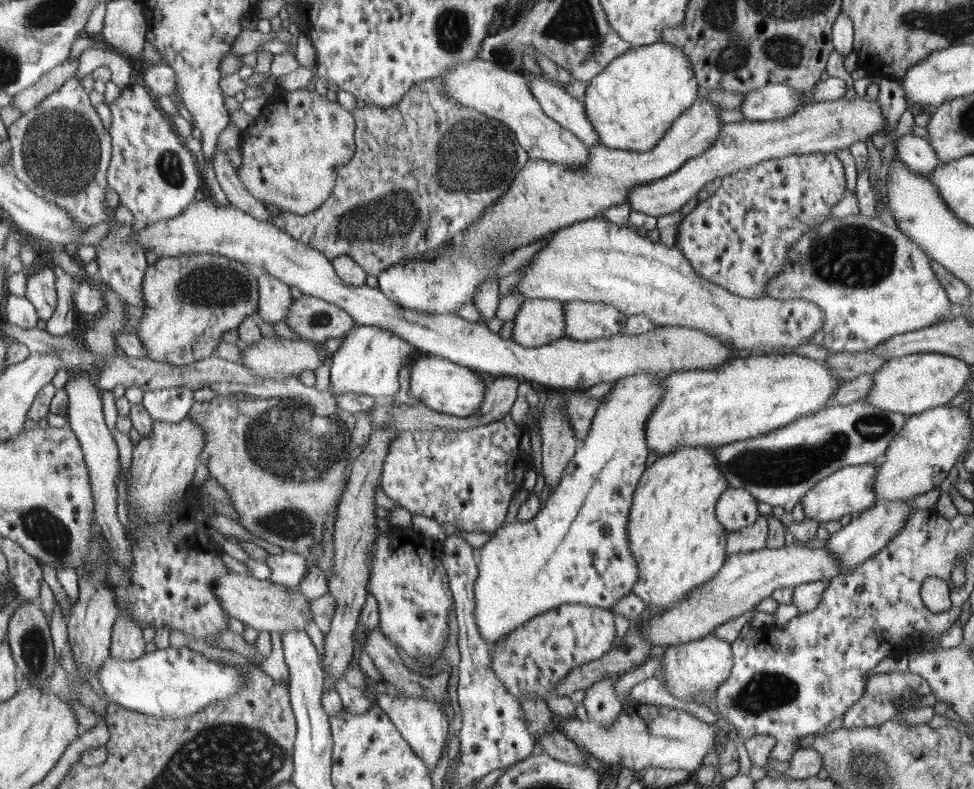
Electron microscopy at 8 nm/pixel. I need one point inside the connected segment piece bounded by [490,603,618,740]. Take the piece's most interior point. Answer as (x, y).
(534, 658)

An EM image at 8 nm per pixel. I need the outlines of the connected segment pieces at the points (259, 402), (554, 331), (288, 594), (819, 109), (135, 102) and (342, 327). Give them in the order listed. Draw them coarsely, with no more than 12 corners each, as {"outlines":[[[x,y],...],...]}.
{"outlines":[[[277,395],[186,417],[256,538],[303,557],[346,492],[352,427]],[[526,299],[511,340],[536,348],[564,338],[562,302]],[[239,573],[212,590],[230,617],[258,631],[304,630],[302,592]],[[880,100],[806,103],[724,123],[718,140],[626,202],[676,213],[716,178],[880,134]],[[148,92],[109,106],[109,183],[137,225],[178,217],[200,174]],[[306,295],[285,322],[301,339],[340,339],[357,326],[340,306]]]}

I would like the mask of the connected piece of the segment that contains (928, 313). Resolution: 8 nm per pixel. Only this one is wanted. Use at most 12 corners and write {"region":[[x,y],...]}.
{"region":[[831,217],[763,296],[824,312],[810,344],[869,352],[949,297],[893,223]]}

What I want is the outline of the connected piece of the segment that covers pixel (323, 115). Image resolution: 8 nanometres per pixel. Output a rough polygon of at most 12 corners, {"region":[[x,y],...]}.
{"region":[[282,90],[242,132],[262,205],[313,213],[357,152],[353,111]]}

